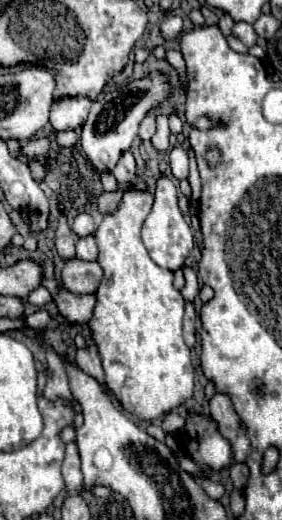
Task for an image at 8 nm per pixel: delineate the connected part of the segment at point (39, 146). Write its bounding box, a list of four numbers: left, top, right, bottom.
[20,138,50,168]

